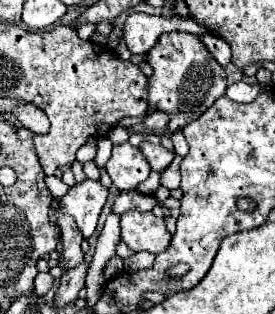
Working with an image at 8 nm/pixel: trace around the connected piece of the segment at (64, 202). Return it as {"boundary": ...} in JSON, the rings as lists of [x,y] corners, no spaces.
{"boundary":[[[83,180],[69,188],[69,192],[61,198],[59,210],[73,216],[83,236],[89,238],[95,232],[107,194],[109,190],[99,180]]]}

